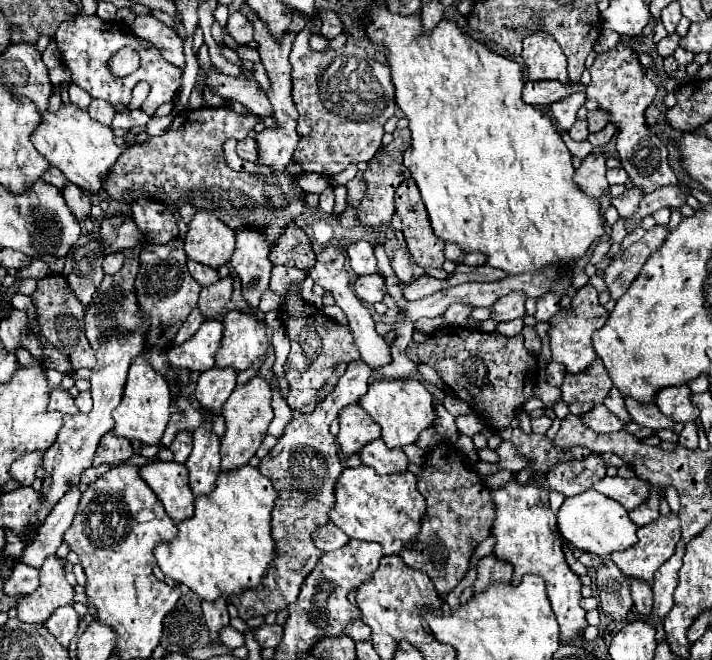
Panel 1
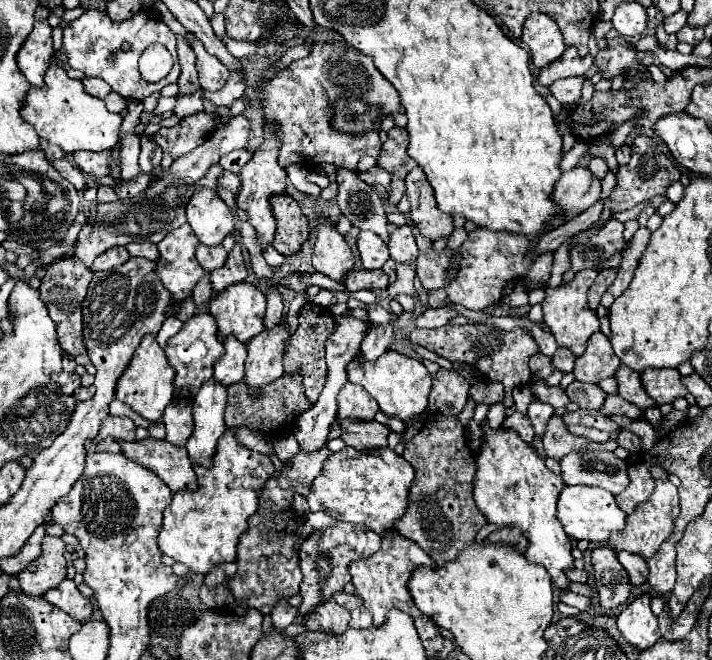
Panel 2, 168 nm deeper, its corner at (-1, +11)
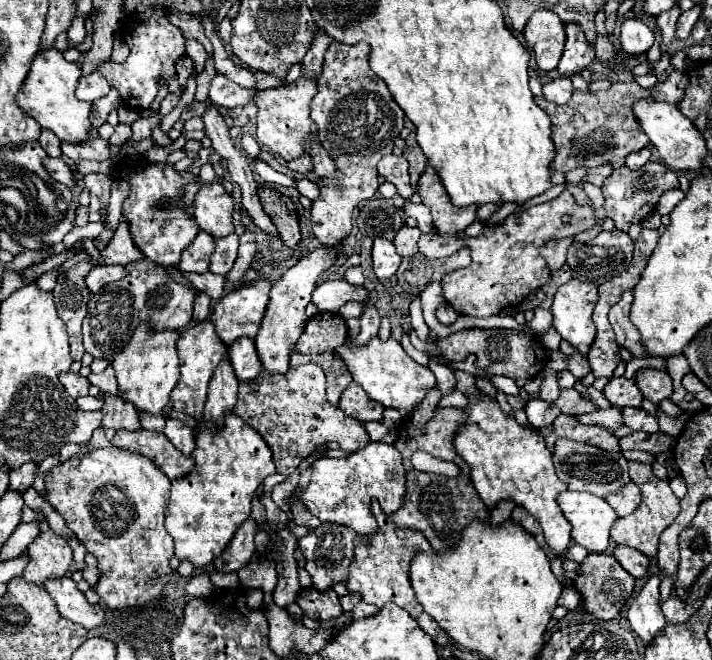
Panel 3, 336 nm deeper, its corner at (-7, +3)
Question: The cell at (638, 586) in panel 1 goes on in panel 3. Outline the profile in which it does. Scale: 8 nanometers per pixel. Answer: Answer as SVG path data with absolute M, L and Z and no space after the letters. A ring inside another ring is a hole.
M624 544L614 546L614 556L622 564L622 568L626 568L626 572L630 572L634 578L642 578L648 570L648 556L644 556L636 548L630 548Z

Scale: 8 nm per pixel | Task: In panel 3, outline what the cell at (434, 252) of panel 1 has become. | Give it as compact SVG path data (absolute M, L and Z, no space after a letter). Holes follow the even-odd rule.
M426 166L426 170L422 172L418 182L418 194L422 198L422 204L426 204L432 210L434 228L438 234L454 236L456 232L464 230L476 220L478 208L456 208L448 200L444 184L440 184L440 178L436 176L436 170L432 166Z

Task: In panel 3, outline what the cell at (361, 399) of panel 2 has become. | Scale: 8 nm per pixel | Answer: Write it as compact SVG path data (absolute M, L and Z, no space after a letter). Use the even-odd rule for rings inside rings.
M350 382L348 388L342 392L338 408L346 416L352 416L352 418L356 418L360 422L380 420L382 412L384 412L384 408L380 408L380 404L376 404L374 400L370 400L368 394L356 382Z

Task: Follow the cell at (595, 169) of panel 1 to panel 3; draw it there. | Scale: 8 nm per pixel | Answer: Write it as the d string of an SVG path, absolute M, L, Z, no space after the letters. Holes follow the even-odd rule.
M564 190L558 198L532 206L520 214L510 214L498 226L486 226L476 238L452 238L440 236L436 232L422 234L418 240L418 250L426 258L452 256L458 248L468 246L472 250L472 264L462 270L454 270L442 276L442 290L446 302L464 316L494 316L504 308L516 308L528 294L540 290L550 280L550 270L546 260L538 254L540 246L554 238L566 238L580 234L596 224L594 212L588 206L578 206L574 196ZM570 214L572 222L562 224L562 216Z

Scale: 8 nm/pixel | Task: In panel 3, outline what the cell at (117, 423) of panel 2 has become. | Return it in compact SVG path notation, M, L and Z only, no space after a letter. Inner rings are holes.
M104 396L102 426L114 430L140 430L140 418L134 404L128 404L122 396Z

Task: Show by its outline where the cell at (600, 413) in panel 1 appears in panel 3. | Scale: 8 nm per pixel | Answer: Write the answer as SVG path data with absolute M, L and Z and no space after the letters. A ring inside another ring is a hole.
M624 408L624 424L630 430L658 432L658 420L656 420L656 416L644 412L642 408Z

